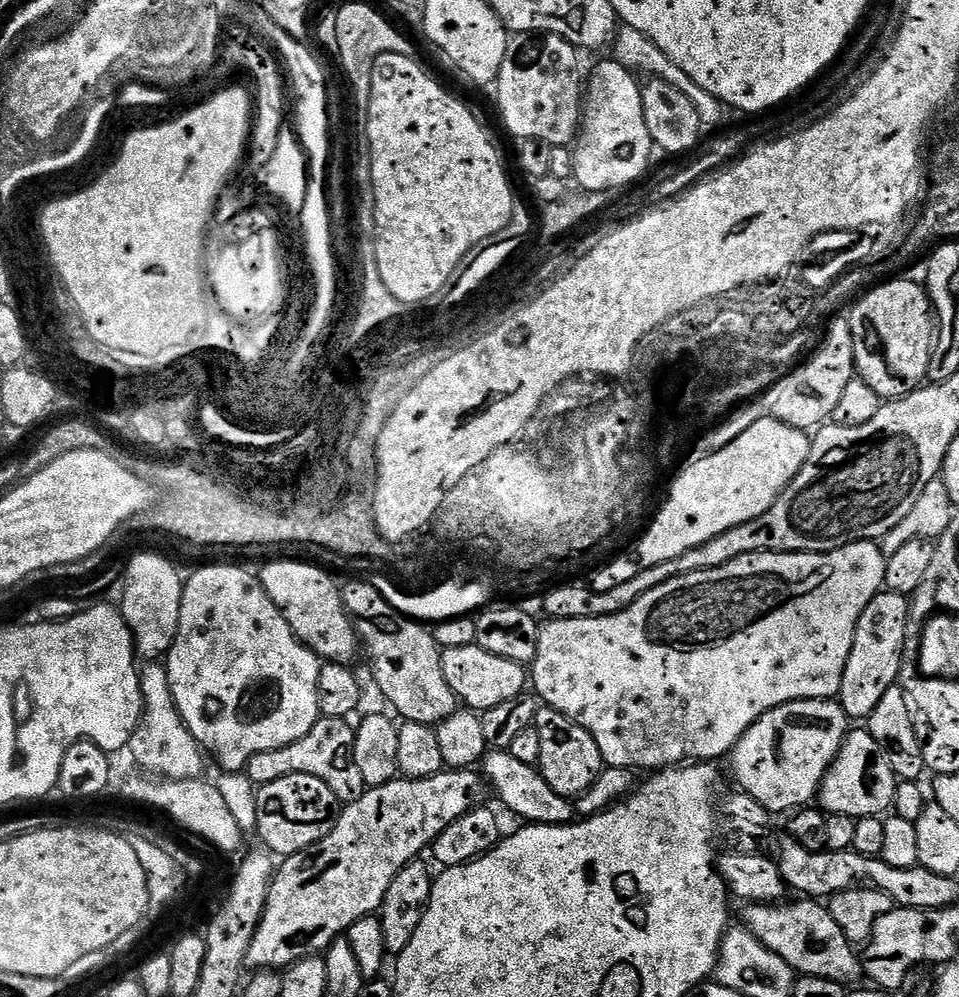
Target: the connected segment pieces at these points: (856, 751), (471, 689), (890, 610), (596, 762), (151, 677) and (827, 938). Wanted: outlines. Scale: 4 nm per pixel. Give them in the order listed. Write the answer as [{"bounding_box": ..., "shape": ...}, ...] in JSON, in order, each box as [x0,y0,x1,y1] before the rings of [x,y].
[{"bounding_box":[818,730,897,817],"shape":[[[852,730],[844,737],[839,754],[832,760],[824,781],[820,783],[818,804],[825,813],[833,816],[883,817],[895,805],[897,783],[884,748],[878,746],[866,730]]]},{"bounding_box":[440,644,530,714],"shape":[[[477,644],[443,649],[440,661],[442,674],[446,674],[446,682],[450,682],[457,701],[477,714],[494,710],[494,706],[502,706],[502,702],[510,702],[510,698],[518,698],[530,680],[525,665],[510,662],[510,658],[498,658],[498,654],[490,654],[490,650],[482,650]]]},{"bounding_box":[838,590,909,721],"shape":[[[882,590],[868,603],[856,623],[854,642],[850,646],[850,658],[846,658],[846,670],[842,670],[842,686],[838,703],[849,721],[867,721],[872,711],[898,681],[903,661],[905,640],[909,635],[909,597]]]},{"bounding_box":[534,706,606,798],"shape":[[[547,706],[537,711],[534,727],[540,739],[538,767],[542,778],[550,782],[550,790],[569,798],[578,798],[583,792],[590,790],[590,786],[594,786],[606,767],[602,750],[598,750],[598,742],[594,742],[594,738],[582,726],[578,726],[578,722]]]},{"bounding_box":[130,662,205,780],"shape":[[[152,662],[148,669],[140,672],[140,689],[144,695],[144,714],[136,733],[132,736],[130,753],[145,768],[145,773],[165,780],[199,780],[205,774],[205,753],[192,737],[180,716],[174,694],[170,690],[167,667],[160,662]]]},{"bounding_box":[743,898,862,980],"shape":[[[796,898],[793,904],[748,904],[745,907],[743,923],[766,946],[774,950],[792,968],[793,973],[800,976],[813,976],[827,980],[861,979],[862,960],[857,949],[842,934],[842,926],[834,922],[823,903],[812,898]]]}]

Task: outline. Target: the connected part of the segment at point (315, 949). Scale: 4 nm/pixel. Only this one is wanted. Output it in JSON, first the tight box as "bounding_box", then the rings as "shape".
{"bounding_box":[247,770,486,970],"shape":[[[445,770],[430,778],[422,778],[421,780],[409,780],[407,778],[395,778],[386,785],[380,785],[377,788],[368,788],[362,794],[362,798],[358,798],[354,803],[347,805],[336,817],[336,824],[330,830],[330,834],[326,834],[326,838],[322,838],[314,846],[310,846],[306,850],[302,850],[298,854],[287,857],[283,861],[284,864],[279,865],[278,871],[273,875],[272,882],[268,886],[268,900],[264,903],[264,912],[260,916],[260,925],[256,928],[256,933],[252,936],[252,941],[248,947],[247,967],[252,970],[285,970],[292,964],[298,963],[302,959],[308,957],[319,957],[328,951],[328,948],[341,939],[347,933],[348,927],[354,922],[358,922],[358,918],[366,918],[367,916],[379,913],[381,906],[384,905],[384,895],[386,890],[390,890],[390,882],[394,882],[394,878],[413,860],[421,855],[420,851],[427,849],[437,836],[442,834],[442,830],[446,830],[446,826],[450,826],[458,818],[462,818],[467,812],[473,808],[483,805],[484,792],[486,793],[486,781],[479,771],[476,770]]]}

